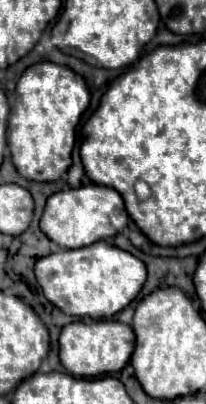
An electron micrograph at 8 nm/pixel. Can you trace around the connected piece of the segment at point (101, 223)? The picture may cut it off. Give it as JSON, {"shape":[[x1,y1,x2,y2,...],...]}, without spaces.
{"shape":[[88,184,52,194,46,202,40,220,40,230,60,248,76,250,80,246,90,246,92,242,116,236,126,228,126,224,128,224,128,212,124,208,124,200,120,198,120,194,108,186]]}

